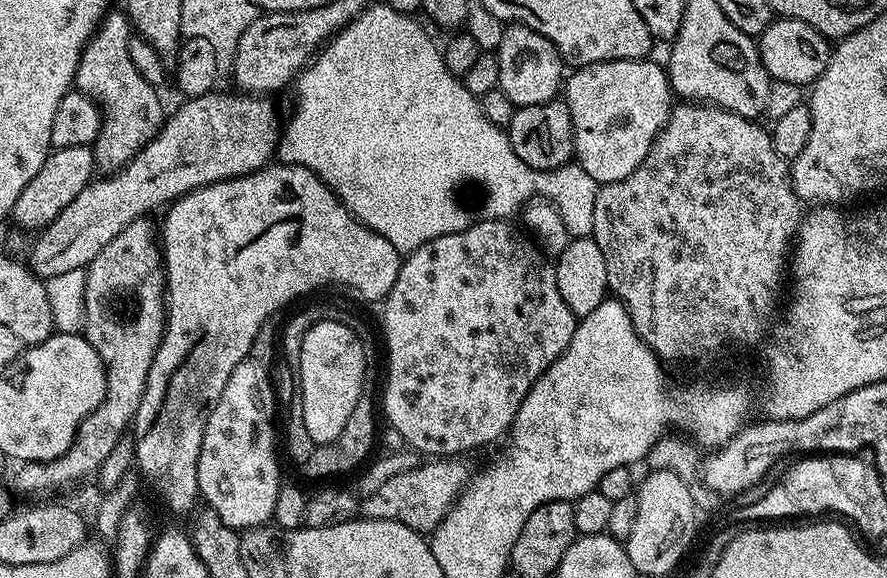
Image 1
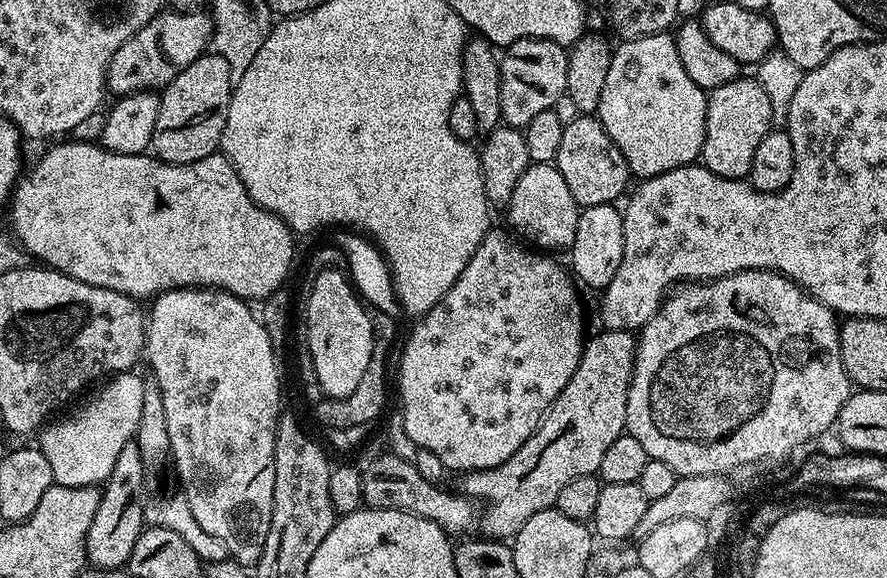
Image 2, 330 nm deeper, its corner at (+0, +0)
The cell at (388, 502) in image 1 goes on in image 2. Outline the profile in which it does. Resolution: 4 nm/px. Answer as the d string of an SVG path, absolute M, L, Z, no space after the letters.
M600 330L597 336L587 337L584 353L578 362L578 370L566 382L562 394L548 407L548 412L534 430L534 434L504 464L497 468L483 468L477 472L463 473L463 495L473 502L484 500L482 508L482 528L485 537L507 541L522 530L534 514L553 507L561 490L574 478L582 478L599 473L602 457L614 438L625 435L626 398L632 381L632 362L634 359L633 333L622 330Z

